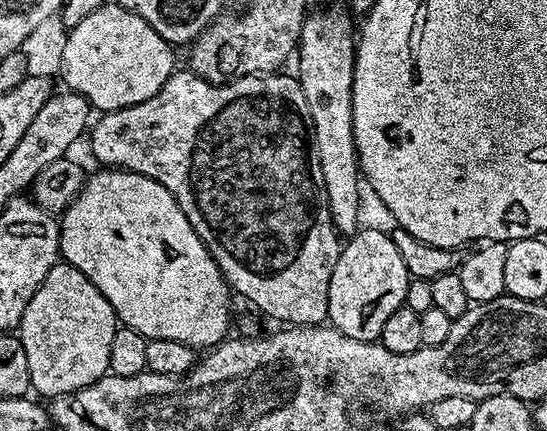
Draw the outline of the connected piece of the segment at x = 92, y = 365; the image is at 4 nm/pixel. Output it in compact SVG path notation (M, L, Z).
M65 262L54 264L36 294L32 294L32 302L28 302L28 310L24 310L16 329L28 358L31 389L39 392L39 397L53 398L80 390L107 375L112 334L116 334L119 326L108 298L80 270Z

